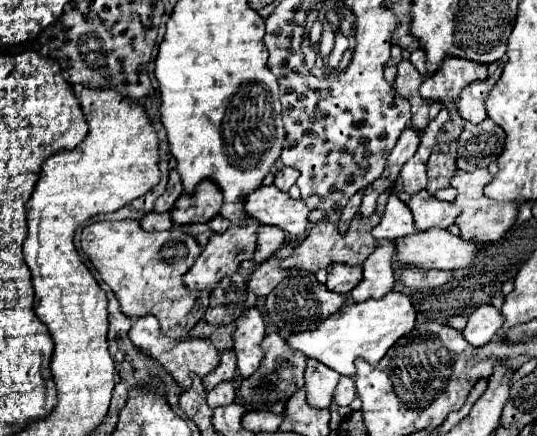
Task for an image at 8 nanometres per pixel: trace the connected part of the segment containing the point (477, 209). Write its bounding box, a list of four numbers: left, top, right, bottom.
[451,169,519,243]

